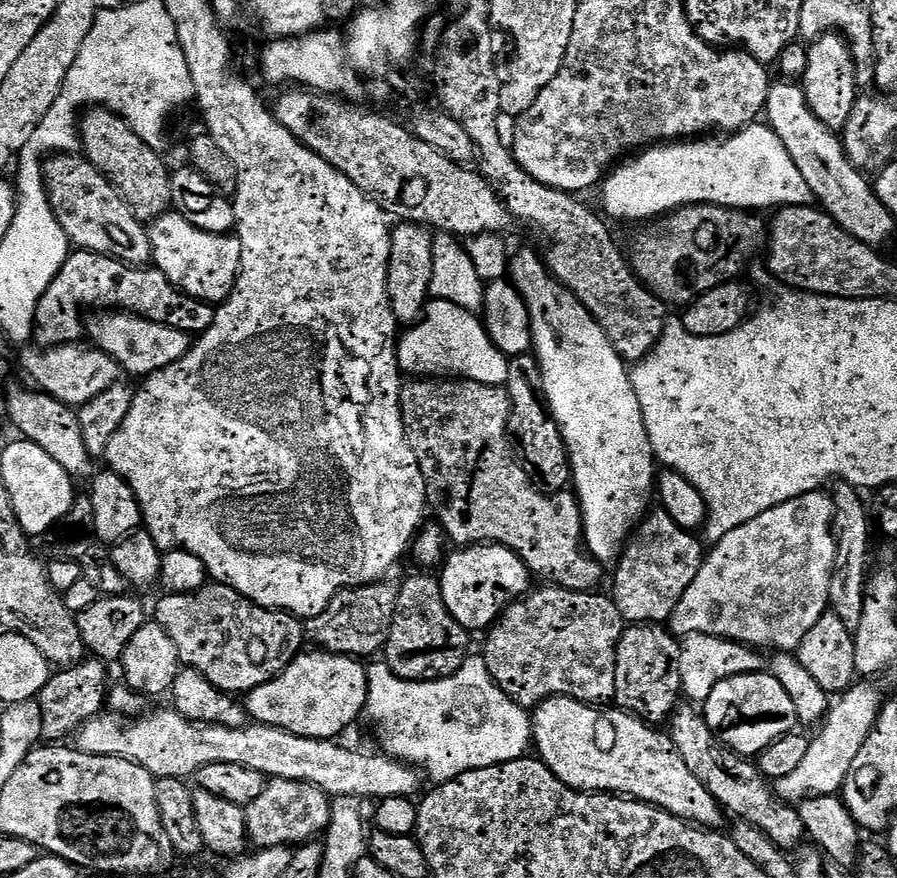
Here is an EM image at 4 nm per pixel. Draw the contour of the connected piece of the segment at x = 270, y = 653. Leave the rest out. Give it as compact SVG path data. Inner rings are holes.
M209 582L203 584L196 592L174 592L171 594L164 594L164 597L156 604L156 612L154 608L154 620L162 626L162 630L166 630L170 634L170 638L174 642L174 646L180 655L181 665L198 670L205 676L211 684L218 686L223 692L230 692L233 694L247 694L252 689L257 688L260 684L264 684L267 680L271 680L273 676L284 671L284 667L290 663L296 656L299 656L306 644L306 628L297 617L293 616L291 612L281 612L271 608L263 608L252 601L247 600L244 595L238 590L234 590L225 584L218 584Z

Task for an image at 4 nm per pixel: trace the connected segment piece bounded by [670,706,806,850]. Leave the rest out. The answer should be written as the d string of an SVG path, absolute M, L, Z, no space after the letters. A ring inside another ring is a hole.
M677 707L671 717L670 735L688 769L700 779L706 790L710 790L710 794L720 803L725 813L732 815L733 812L736 820L745 820L758 830L764 831L780 849L799 849L799 844L806 840L799 807L783 800L768 777L749 757L739 756L727 744L721 742L719 735L695 707L684 707Z

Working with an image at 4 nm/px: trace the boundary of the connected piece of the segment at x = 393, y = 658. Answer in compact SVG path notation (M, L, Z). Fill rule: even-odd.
M420 574L424 576L412 576L403 585L402 583L398 588L398 595L396 597L396 613L394 614L394 622L392 623L392 629L390 630L390 638L386 645L386 661L398 675L408 680L436 680L444 679L447 676L453 676L458 670L462 670L462 666L470 659L470 651L468 647L471 646L472 640L470 637L469 629L464 628L455 620L450 614L450 610L446 610L446 602L442 598L442 590L440 589L439 579L432 574Z

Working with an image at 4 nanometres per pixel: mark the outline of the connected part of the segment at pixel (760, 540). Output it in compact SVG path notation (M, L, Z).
M827 491L807 492L798 498L790 498L790 502L782 502L782 506L774 506L770 510L766 510L766 514L758 514L758 518L754 518L750 522L746 522L742 526L738 526L734 530L730 530L724 537L715 541L716 548L707 553L704 557L704 565L698 572L698 578L694 578L694 582L690 584L690 590L686 590L686 594L682 594L682 602L678 602L678 606L674 610L670 621L670 628L677 637L685 638L690 634L697 632L698 634L723 636L728 640L734 640L740 644L755 646L760 650L776 647L776 650L796 650L800 647L806 634L810 633L824 613L829 611L830 597L834 592L834 573L838 568L838 511L836 509L836 501L831 495L827 496Z

